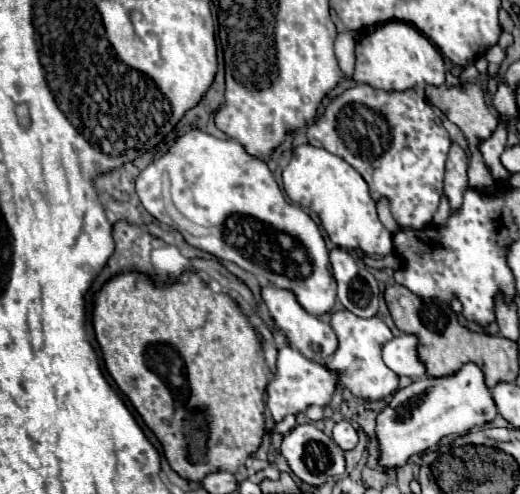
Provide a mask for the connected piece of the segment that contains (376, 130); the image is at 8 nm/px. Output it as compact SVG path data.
M354 85L326 105L306 135L310 145L324 147L352 165L368 183L374 201L386 197L402 227L422 229L432 223L444 183L444 163L438 163L438 117L414 89L386 93L370 85Z

